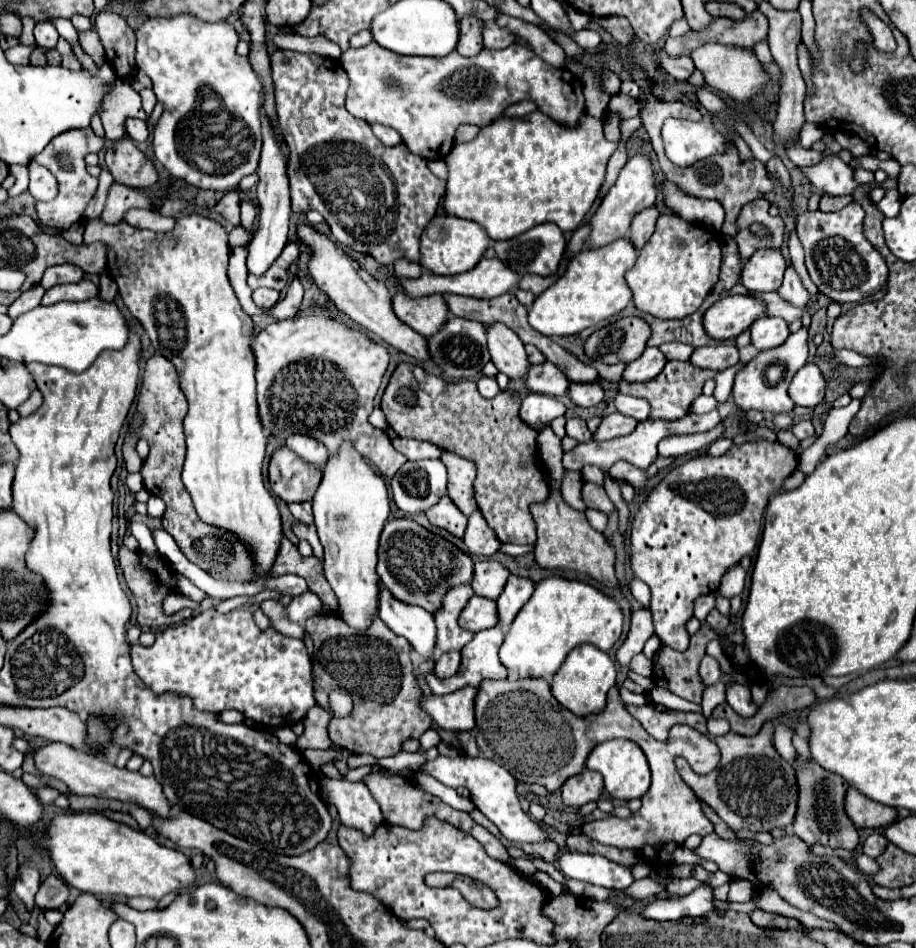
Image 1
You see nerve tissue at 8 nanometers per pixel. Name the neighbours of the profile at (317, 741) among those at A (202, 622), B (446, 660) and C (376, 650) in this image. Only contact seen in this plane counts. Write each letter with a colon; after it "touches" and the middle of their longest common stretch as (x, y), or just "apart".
A: touches (307, 711)
B: apart
C: touches (327, 730)

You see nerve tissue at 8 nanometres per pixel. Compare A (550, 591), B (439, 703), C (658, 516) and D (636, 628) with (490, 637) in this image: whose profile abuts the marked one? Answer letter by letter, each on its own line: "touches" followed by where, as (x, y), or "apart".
A: touches (498, 655)
B: touches (455, 691)
C: apart
D: apart

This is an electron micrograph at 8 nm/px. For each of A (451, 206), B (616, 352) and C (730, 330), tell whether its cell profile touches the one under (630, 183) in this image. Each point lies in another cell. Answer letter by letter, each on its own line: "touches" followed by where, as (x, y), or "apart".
A: touches (591, 210)
B: apart
C: apart

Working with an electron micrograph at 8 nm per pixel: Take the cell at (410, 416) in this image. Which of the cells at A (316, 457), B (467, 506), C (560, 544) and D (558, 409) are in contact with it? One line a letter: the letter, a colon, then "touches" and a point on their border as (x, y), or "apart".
A: apart
B: touches (475, 476)
C: touches (531, 512)
D: touches (521, 418)

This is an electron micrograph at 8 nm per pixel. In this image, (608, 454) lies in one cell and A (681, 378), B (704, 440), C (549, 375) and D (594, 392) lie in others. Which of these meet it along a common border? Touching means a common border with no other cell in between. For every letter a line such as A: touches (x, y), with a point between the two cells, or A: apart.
A: touches (670, 419)
B: touches (685, 434)
C: apart
D: apart

